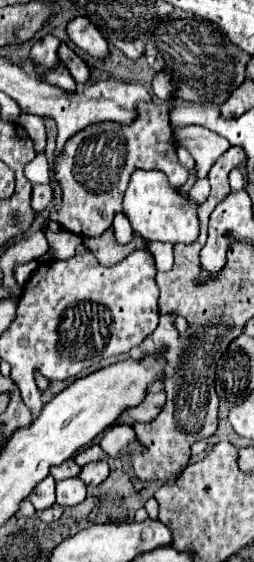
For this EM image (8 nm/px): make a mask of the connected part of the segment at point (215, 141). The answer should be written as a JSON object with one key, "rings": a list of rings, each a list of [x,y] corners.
{"rings":[[[185,126],[173,130],[173,136],[177,140],[177,146],[185,146],[191,152],[195,160],[195,180],[205,178],[213,164],[213,158],[219,158],[229,148],[227,140],[199,126]]]}

